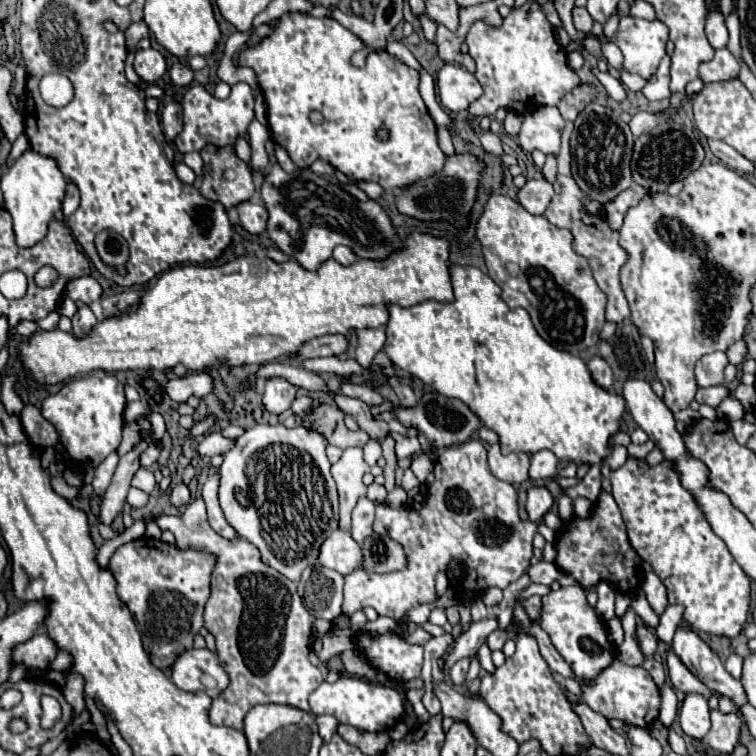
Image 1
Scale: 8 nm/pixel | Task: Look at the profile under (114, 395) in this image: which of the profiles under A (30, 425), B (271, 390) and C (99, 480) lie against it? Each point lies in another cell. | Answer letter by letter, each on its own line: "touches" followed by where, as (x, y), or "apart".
A: touches (49, 421)
B: apart
C: touches (103, 459)

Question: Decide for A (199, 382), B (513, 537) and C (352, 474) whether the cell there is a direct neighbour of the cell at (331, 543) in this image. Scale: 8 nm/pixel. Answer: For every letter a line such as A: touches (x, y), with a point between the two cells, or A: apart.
A: apart
B: touches (351, 571)
C: touches (344, 530)

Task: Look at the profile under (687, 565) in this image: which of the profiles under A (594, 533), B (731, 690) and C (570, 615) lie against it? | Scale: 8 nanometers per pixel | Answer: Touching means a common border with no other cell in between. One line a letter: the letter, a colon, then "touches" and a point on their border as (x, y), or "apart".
A: touches (625, 527)
B: touches (690, 628)
C: apart

